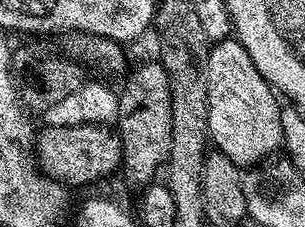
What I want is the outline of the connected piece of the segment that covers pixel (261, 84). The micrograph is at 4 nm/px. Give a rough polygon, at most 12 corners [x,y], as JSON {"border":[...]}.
{"border":[[236,38],[209,46],[208,137],[240,169],[283,148],[281,100]]}

